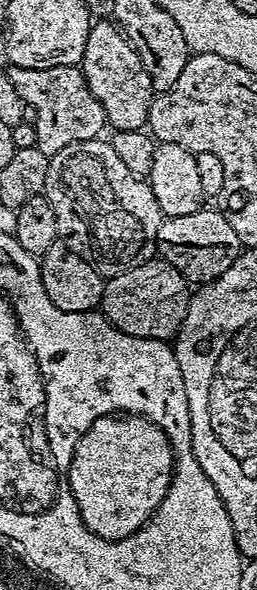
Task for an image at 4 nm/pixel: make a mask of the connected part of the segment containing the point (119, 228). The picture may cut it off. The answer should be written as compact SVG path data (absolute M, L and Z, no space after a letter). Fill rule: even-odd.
M107 139L66 144L62 150L53 154L48 162L46 186L42 195L53 207L59 239L86 260L99 276L117 276L134 266L142 266L157 255L156 239L162 219L158 198L154 198L154 190L147 180L140 180L130 174L130 170L126 170Z

